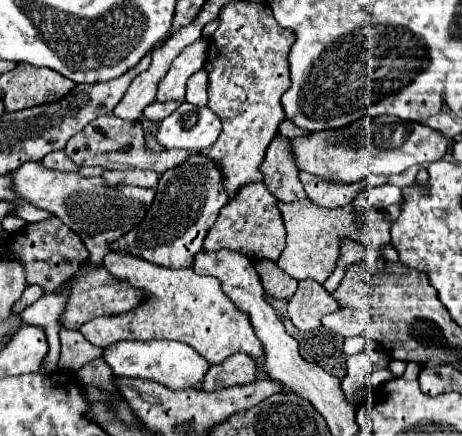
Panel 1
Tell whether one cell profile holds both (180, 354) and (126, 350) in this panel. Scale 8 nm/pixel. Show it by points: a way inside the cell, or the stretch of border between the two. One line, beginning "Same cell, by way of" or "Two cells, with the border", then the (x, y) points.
Same cell, by way of (155, 352)

